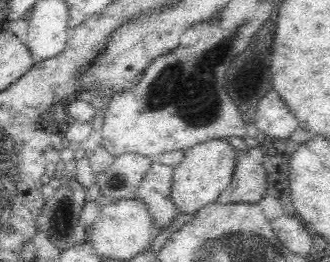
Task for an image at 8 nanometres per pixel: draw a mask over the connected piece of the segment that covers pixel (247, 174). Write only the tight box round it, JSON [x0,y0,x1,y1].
[217,149,267,203]

